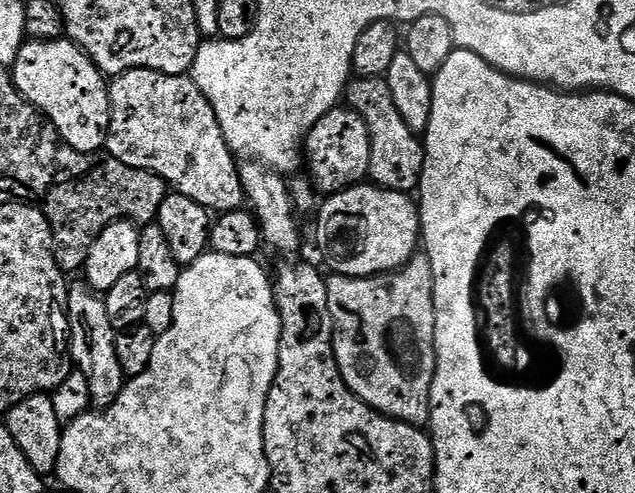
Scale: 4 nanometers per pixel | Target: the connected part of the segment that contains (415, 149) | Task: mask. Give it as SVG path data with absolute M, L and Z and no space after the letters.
M379 76L354 79L347 88L347 104L358 112L363 122L367 122L373 139L373 161L368 179L378 188L406 194L416 193L423 174L425 145L422 137L411 131L403 118L399 118L399 110L395 110L395 98L391 98L387 82Z

